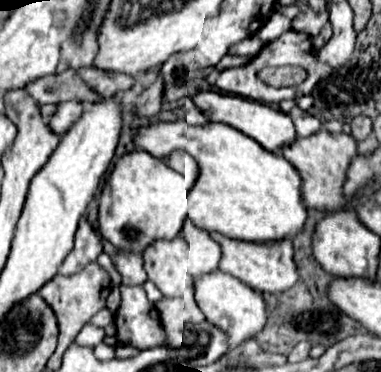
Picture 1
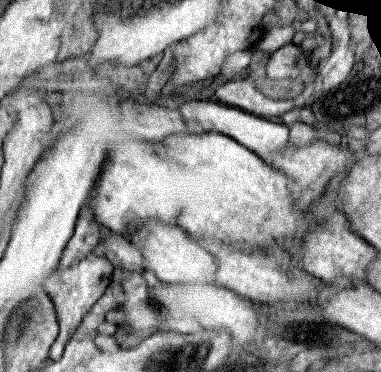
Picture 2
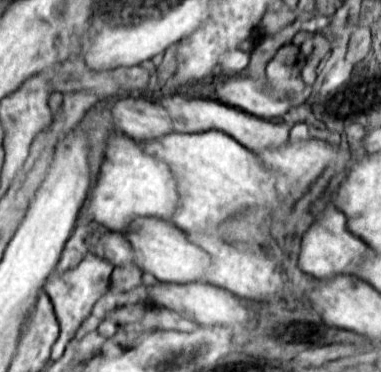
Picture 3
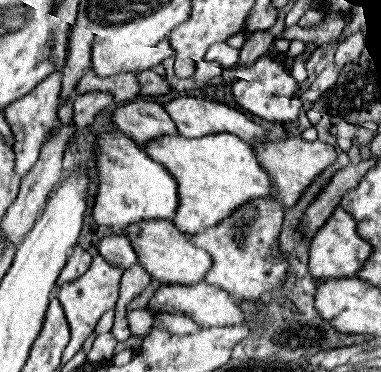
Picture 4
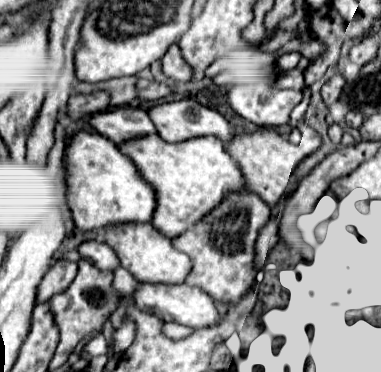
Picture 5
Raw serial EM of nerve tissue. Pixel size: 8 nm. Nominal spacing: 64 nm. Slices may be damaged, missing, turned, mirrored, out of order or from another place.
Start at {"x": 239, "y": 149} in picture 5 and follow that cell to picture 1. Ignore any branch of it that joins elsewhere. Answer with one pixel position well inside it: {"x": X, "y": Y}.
{"x": 322, "y": 159}

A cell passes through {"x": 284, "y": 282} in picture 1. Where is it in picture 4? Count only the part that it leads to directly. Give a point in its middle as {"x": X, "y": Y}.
{"x": 247, "y": 260}

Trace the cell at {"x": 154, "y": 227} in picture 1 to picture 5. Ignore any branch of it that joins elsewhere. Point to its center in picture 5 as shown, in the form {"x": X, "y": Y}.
{"x": 103, "y": 187}

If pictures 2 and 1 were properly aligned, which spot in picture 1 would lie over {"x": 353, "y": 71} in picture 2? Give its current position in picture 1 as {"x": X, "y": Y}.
{"x": 354, "y": 59}

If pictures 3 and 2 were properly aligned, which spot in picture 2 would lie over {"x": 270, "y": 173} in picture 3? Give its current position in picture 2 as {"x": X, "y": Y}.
{"x": 270, "y": 173}

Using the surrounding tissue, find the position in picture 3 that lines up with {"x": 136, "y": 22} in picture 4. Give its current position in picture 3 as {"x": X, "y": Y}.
{"x": 146, "y": 26}

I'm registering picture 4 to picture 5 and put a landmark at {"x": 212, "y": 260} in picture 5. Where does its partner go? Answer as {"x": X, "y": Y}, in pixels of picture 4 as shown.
{"x": 225, "y": 255}

